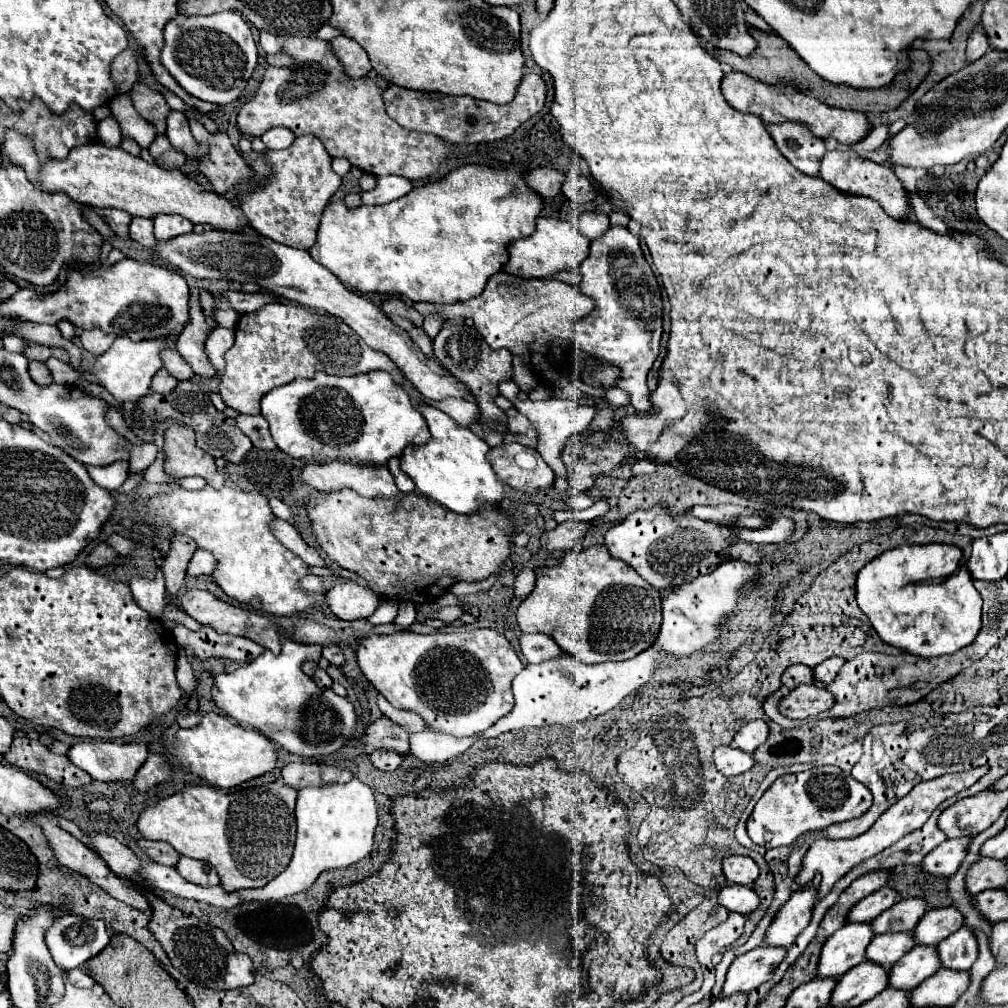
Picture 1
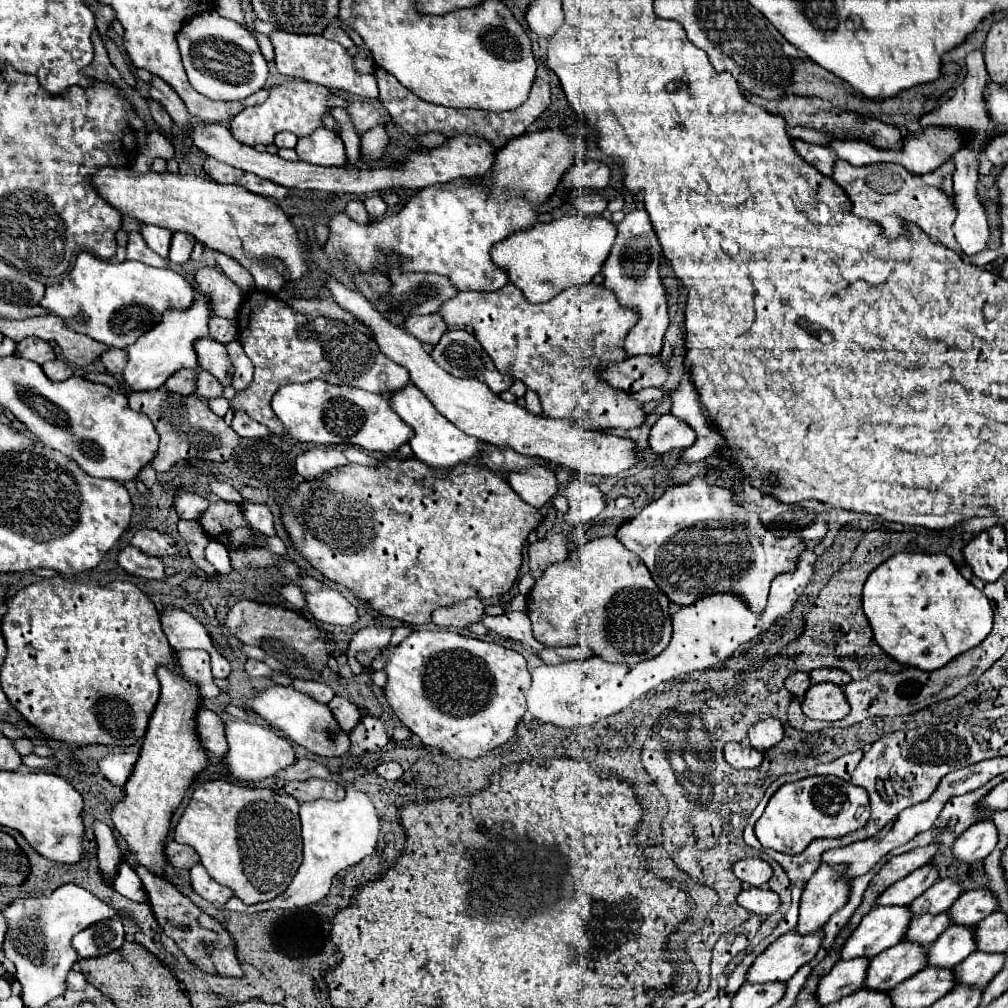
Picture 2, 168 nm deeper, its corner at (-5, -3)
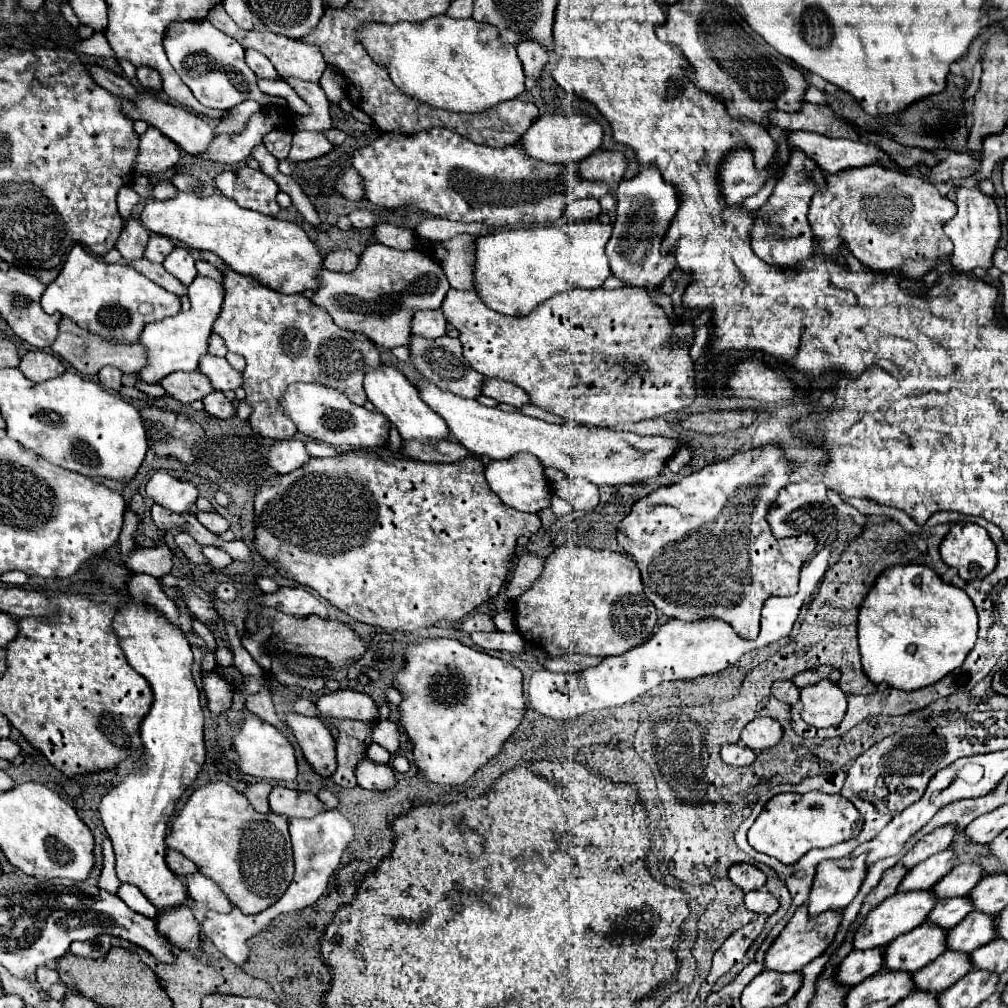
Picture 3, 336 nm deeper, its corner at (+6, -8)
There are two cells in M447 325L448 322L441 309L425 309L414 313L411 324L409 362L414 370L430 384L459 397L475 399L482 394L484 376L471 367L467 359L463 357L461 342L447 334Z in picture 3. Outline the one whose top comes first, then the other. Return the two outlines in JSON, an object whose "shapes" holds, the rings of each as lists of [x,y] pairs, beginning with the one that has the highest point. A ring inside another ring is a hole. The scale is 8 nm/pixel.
{"shapes":[[[[425,309],[414,313],[411,334],[427,339],[436,339],[447,334],[447,325],[443,310]]],[[[449,334],[436,339],[411,336],[409,351],[411,351],[409,362],[414,370],[430,384],[466,399],[475,399],[482,394],[484,376],[471,367],[467,359],[463,357],[461,342],[458,339],[452,339]]]]}

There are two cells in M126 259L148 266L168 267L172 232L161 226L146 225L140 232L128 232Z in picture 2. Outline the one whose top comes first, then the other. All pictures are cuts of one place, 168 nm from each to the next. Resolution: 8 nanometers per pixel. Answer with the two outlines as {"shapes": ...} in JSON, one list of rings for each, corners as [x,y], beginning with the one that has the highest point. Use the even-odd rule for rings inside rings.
{"shapes":[[[[146,225],[140,230],[140,235],[148,247],[162,258],[167,258],[170,251],[172,232],[161,226]]],[[[128,232],[128,242],[126,243],[126,259],[131,261],[138,261],[148,266],[154,267],[168,267],[169,259],[162,258],[151,250],[140,232]]]]}

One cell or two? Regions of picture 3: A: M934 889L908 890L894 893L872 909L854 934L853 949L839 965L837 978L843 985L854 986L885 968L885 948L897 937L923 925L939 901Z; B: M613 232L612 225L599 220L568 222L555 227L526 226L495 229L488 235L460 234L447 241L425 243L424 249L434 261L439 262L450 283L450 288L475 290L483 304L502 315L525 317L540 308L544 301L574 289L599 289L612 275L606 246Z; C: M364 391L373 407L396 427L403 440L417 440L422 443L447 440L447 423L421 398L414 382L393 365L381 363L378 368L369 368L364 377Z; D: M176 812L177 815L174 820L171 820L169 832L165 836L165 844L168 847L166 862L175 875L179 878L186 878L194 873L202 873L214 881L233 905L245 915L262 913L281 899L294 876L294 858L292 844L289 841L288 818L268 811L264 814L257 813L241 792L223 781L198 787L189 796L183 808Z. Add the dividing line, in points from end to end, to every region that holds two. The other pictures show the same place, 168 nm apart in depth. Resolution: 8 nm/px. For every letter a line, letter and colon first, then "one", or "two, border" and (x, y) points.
A: two, border (885, 946), (869, 948), (853, 949)
B: two, border (476, 236), (473, 243), (472, 264), (474, 289)
C: one
D: two, border (168, 849), (173, 848), (184, 854), (196, 866), (198, 871)

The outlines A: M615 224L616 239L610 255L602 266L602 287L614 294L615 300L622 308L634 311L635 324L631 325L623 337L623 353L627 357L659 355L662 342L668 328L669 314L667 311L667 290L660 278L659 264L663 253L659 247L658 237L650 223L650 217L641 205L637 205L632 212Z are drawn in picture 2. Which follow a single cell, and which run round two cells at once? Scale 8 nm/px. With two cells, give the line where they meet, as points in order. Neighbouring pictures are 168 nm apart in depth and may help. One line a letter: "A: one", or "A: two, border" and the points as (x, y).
A: one

